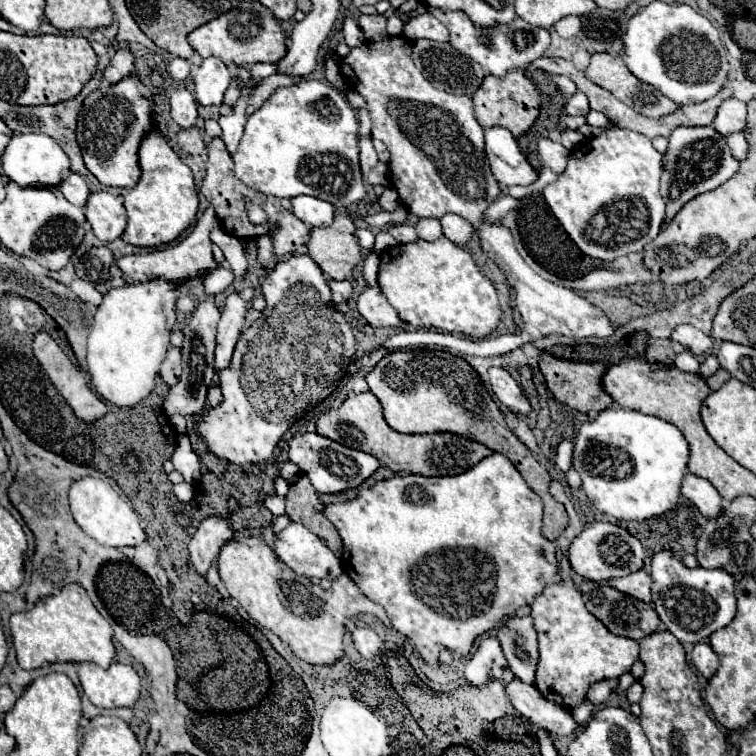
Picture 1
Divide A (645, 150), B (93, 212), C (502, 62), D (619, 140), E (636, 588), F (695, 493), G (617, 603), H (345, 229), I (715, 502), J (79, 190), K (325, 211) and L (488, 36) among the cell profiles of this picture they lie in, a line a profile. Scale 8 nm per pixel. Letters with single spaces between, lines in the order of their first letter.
A D
B
C L
E
F I
G
H
J
K

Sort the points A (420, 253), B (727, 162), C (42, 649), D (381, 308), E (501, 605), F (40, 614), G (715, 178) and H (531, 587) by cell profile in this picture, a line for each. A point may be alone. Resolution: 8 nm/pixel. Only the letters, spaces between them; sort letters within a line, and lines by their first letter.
A
B G
C F
D
E H

